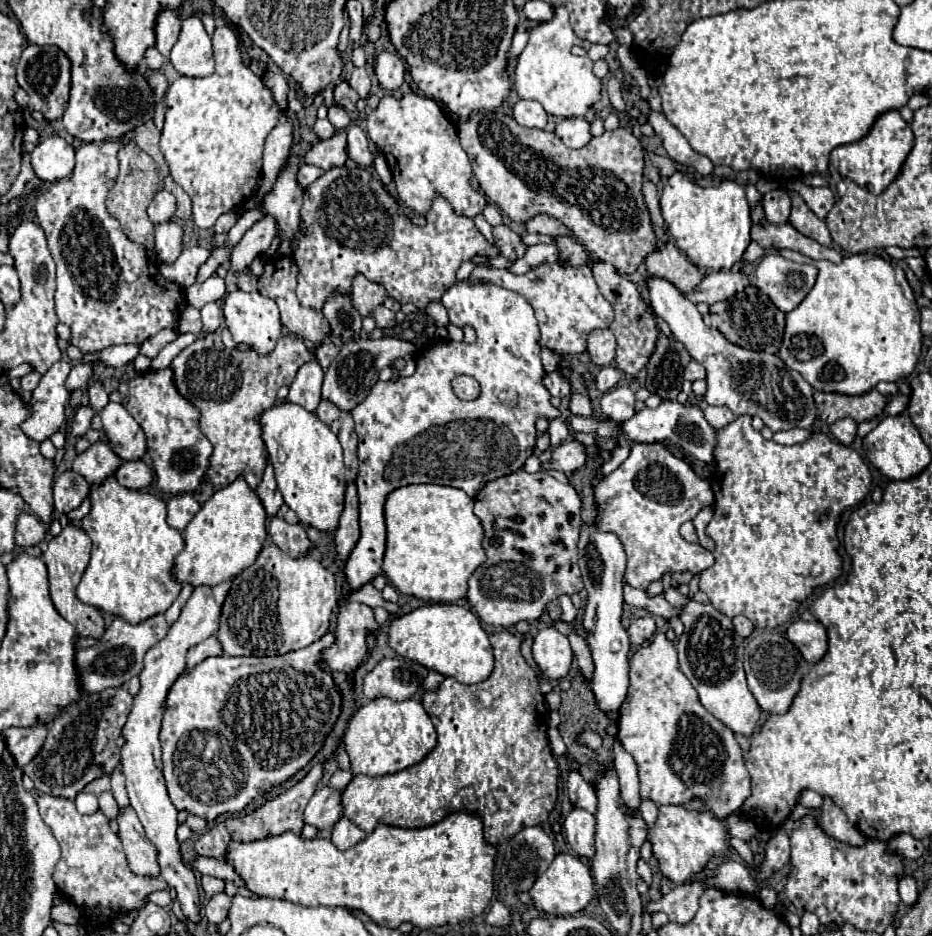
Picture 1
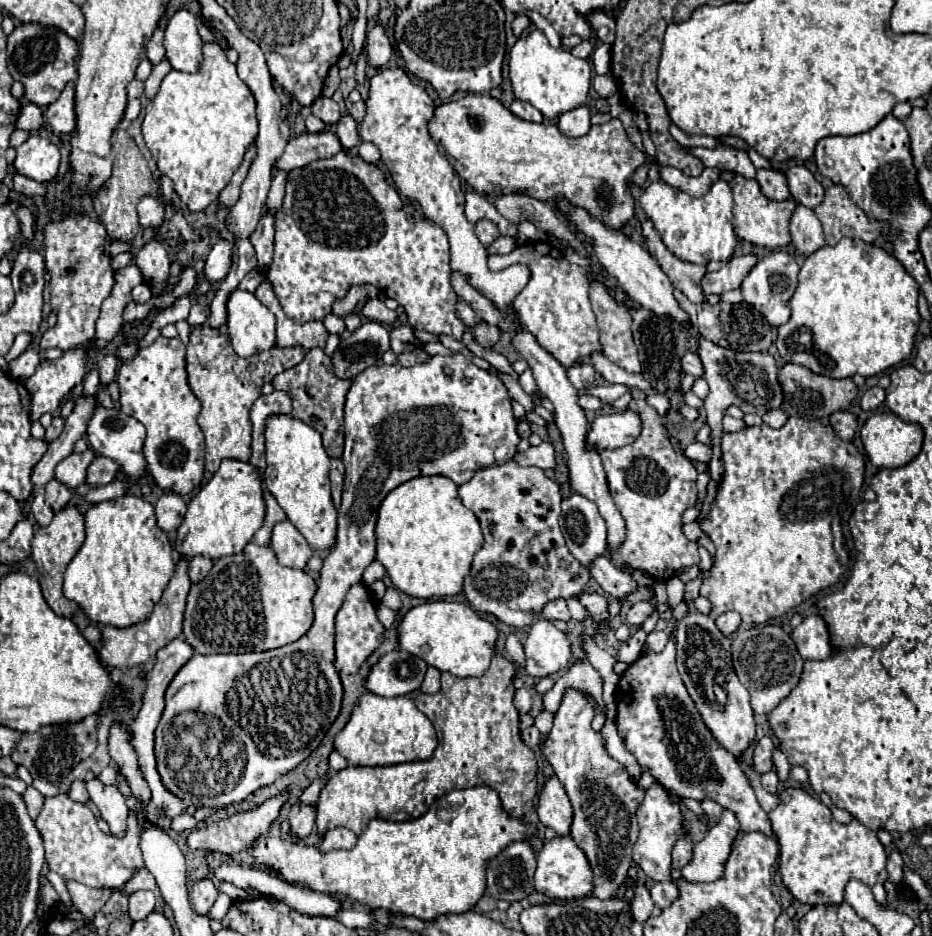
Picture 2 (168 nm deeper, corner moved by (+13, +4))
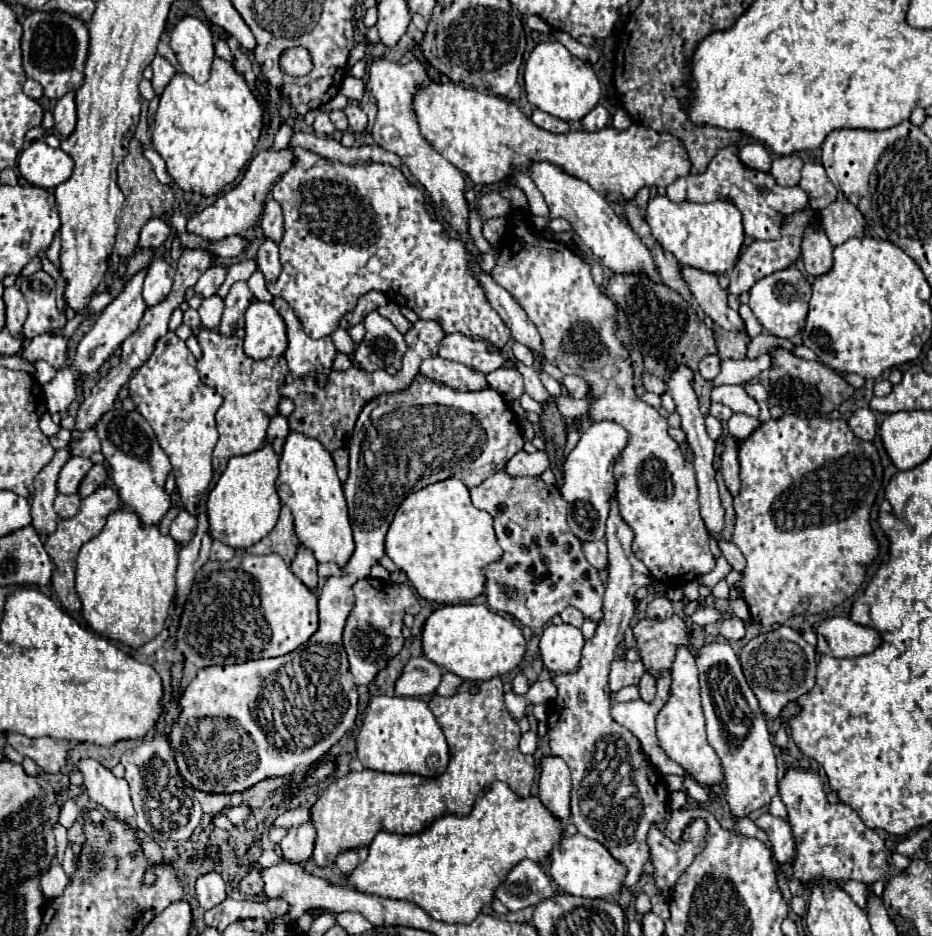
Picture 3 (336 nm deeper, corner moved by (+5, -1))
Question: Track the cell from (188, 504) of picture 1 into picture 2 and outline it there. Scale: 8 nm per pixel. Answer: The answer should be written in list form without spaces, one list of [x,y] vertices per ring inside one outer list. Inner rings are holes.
[[[168,493],[162,495],[156,503],[156,519],[158,519],[158,527],[164,529],[166,533],[176,531],[186,515],[186,503],[180,495],[176,493]]]

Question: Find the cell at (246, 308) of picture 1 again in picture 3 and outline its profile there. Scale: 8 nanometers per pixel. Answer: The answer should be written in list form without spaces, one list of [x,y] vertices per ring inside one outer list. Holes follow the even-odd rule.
[[[252,300],[246,310],[246,336],[244,336],[244,352],[254,360],[262,360],[268,356],[284,354],[286,342],[286,326],[280,314],[272,304]]]

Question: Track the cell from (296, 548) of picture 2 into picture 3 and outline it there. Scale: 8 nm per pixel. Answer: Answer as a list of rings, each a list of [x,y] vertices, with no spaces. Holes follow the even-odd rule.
[[[300,544],[300,546],[298,546],[298,552],[296,552],[296,558],[294,558],[292,564],[290,564],[290,570],[292,570],[310,590],[314,590],[316,584],[318,584],[316,566],[318,566],[318,560],[314,558],[312,550]]]

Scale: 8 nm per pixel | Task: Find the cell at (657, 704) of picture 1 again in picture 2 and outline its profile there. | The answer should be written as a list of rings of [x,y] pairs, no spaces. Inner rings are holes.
[[[668,621],[668,643],[662,653],[652,653],[644,647],[644,655],[632,663],[620,677],[616,689],[618,701],[618,733],[626,749],[638,759],[644,771],[650,771],[656,781],[678,797],[692,797],[696,801],[714,799],[724,809],[736,813],[740,829],[744,833],[758,831],[766,837],[774,837],[768,813],[758,805],[752,785],[748,783],[738,761],[718,749],[714,737],[706,729],[694,701],[690,699],[682,677],[676,667],[676,639],[672,635],[676,621]]]

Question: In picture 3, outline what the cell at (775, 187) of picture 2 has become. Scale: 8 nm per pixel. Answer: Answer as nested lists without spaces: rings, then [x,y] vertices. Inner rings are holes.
[[[792,154],[792,156],[782,156],[772,162],[770,174],[780,186],[796,186],[800,182],[800,170],[802,170],[802,160]]]

